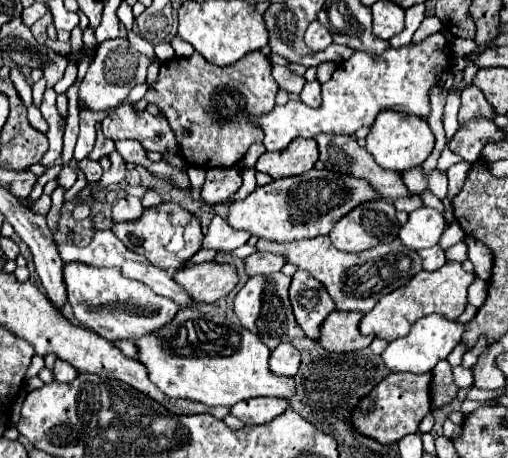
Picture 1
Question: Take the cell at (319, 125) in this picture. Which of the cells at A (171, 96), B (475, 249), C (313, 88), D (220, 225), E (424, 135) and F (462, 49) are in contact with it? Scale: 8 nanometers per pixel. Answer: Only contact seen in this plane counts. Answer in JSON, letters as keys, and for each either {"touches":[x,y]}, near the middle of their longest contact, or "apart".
{"A":{"touches":[260,124]},"B":"apart","C":{"touches":[310,105]},"D":"apart","E":{"touches":[397,111]},"F":{"touches":[450,49]}}

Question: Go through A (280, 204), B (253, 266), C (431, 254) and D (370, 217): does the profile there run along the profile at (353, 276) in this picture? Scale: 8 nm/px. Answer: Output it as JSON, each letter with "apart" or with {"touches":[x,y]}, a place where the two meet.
{"A":{"touches":[293,240]},"B":{"touches":[274,253]},"C":{"touches":[421,259]},"D":{"touches":[358,251]}}

